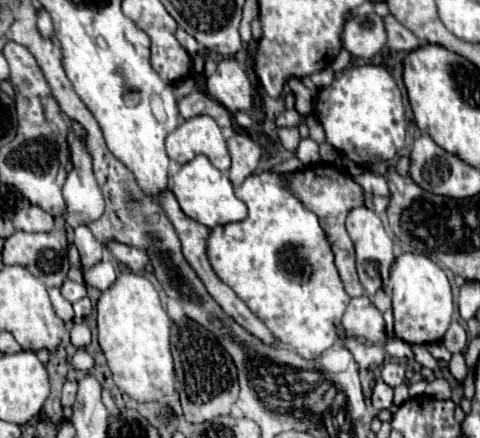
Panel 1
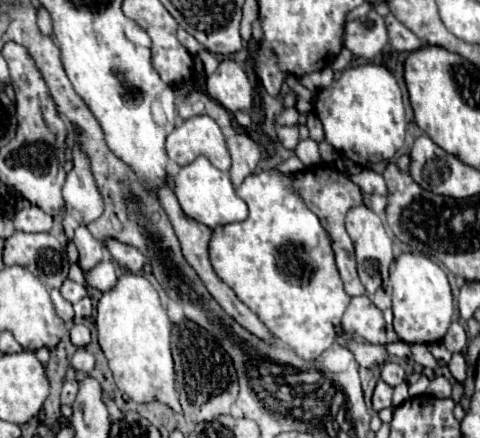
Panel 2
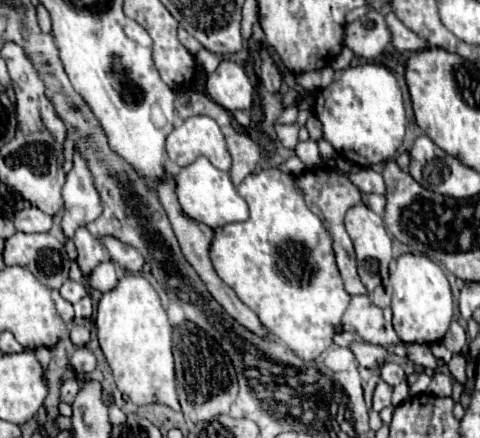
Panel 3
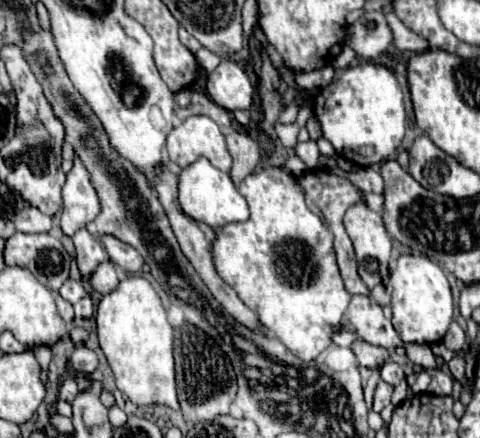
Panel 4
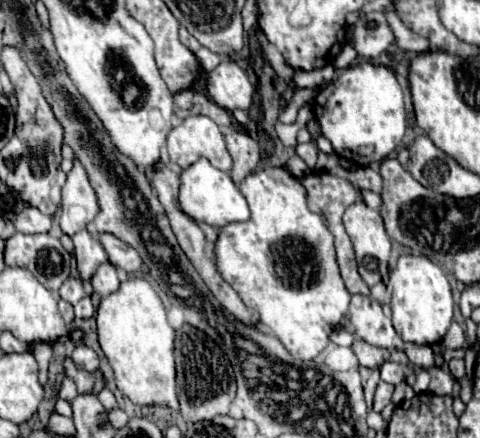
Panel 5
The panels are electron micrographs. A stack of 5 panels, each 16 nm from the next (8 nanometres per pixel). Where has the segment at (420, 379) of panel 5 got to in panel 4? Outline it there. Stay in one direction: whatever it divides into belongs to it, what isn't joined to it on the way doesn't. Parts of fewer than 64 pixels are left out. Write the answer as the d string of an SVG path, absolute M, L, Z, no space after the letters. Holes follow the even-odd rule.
M422 370L417 374L416 382L411 386L411 390L414 394L420 394L427 391L431 382L431 377L425 370Z

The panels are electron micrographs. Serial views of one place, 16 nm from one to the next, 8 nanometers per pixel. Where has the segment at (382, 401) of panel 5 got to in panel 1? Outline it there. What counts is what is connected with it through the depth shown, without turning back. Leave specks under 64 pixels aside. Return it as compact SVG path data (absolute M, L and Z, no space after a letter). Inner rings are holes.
M384 380L376 382L374 394L372 394L372 406L374 406L374 410L392 406L392 388L388 384L384 384Z

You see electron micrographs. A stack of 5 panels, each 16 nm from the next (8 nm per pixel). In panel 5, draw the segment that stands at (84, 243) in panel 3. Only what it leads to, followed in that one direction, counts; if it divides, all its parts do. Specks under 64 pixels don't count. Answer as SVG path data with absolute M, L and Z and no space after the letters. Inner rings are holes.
M86 230L72 236L74 240L74 256L76 256L76 270L80 280L92 280L98 266L108 260L102 244L98 238L88 234Z

